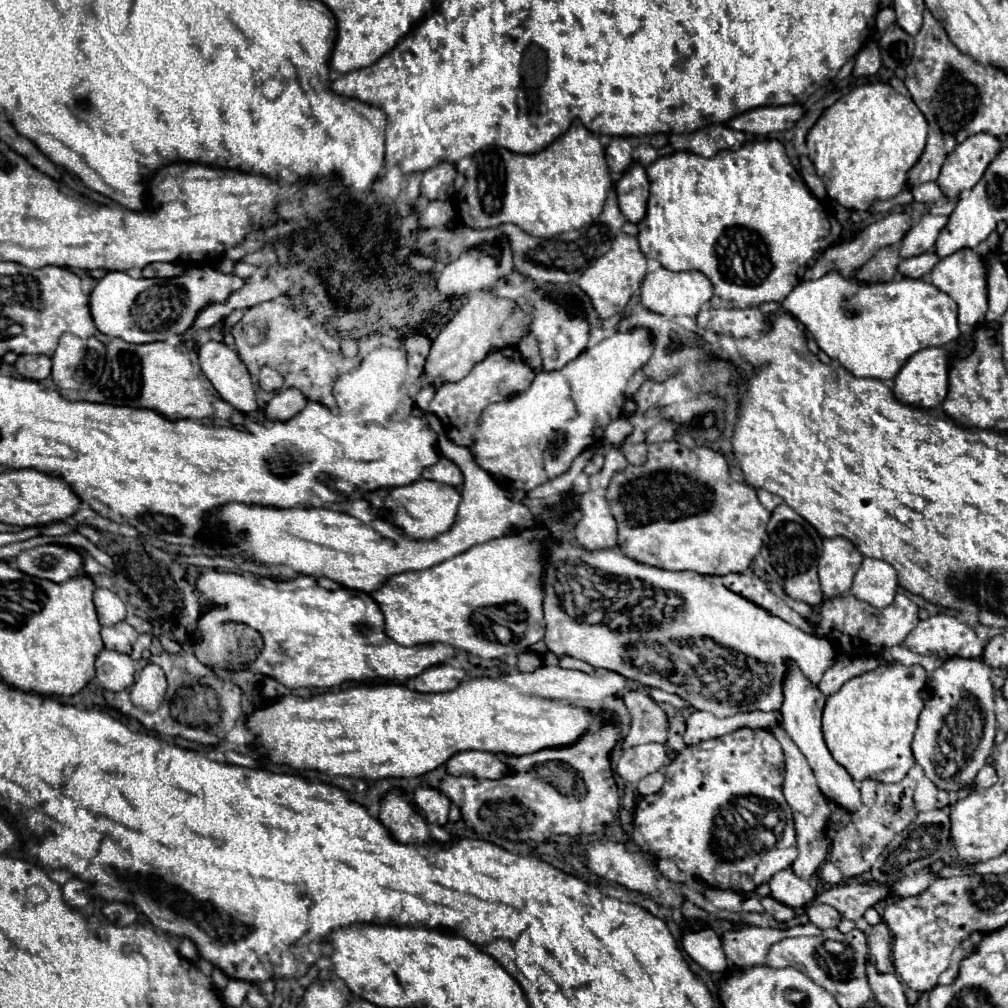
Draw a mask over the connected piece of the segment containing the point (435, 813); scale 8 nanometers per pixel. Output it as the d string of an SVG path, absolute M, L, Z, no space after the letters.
M422 787L414 793L414 799L416 799L416 805L422 809L422 813L426 815L430 825L444 827L448 823L448 809L450 809L448 797L444 797L432 787Z

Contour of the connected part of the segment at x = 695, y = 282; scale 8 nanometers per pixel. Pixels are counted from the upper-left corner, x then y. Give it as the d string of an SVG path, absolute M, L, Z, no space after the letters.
M648 259L648 272L642 285L640 285L640 303L660 315L666 317L676 317L676 315L698 315L700 307L710 303L714 295L714 287L710 279L700 273L700 271L682 271L682 273L672 273L664 269L660 263Z

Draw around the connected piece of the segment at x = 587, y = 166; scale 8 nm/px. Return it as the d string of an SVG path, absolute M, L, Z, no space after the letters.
M572 123L558 141L536 155L516 155L496 147L480 149L470 157L470 167L464 175L464 201L470 207L470 217L464 219L468 227L490 229L502 223L512 223L532 237L556 237L556 233L568 233L590 223L602 213L612 187L610 171L606 167L606 151L582 123Z

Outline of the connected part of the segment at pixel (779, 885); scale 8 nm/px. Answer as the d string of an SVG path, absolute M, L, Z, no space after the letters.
M788 869L778 871L768 885L770 885L770 897L786 907L802 907L814 899L808 881L796 877Z

